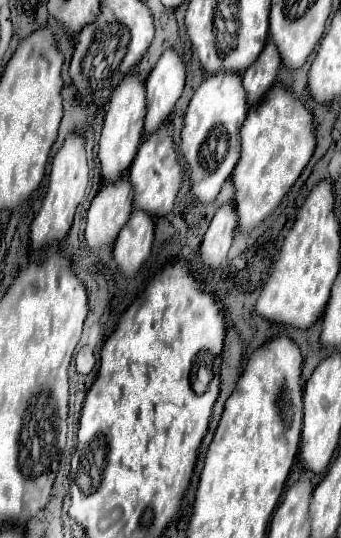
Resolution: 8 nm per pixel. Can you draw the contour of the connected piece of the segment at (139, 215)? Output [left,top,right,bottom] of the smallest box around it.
[113,210,153,276]

